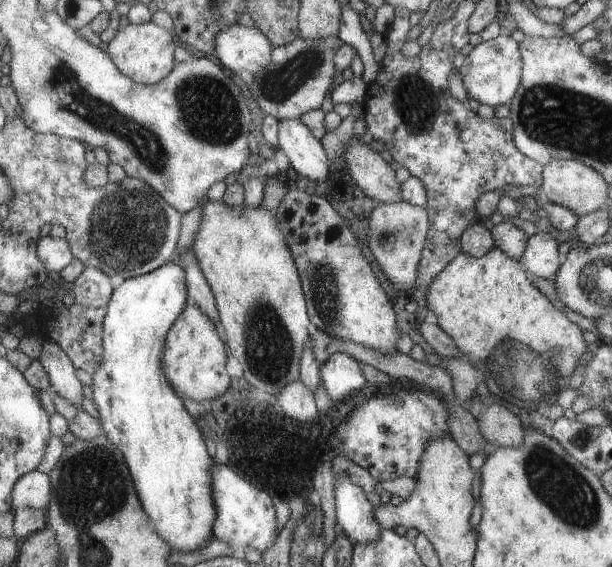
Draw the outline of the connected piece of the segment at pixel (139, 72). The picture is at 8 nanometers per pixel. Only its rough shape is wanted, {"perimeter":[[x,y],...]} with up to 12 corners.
{"perimeter":[[152,21],[117,30],[107,51],[140,84],[177,65],[173,30]]}

